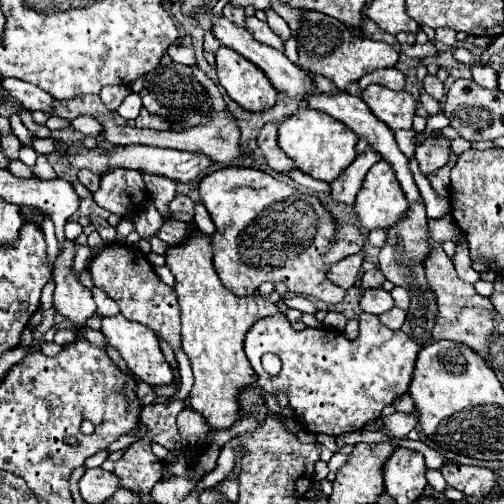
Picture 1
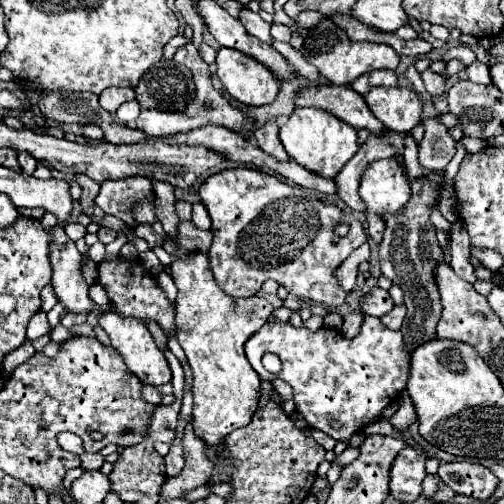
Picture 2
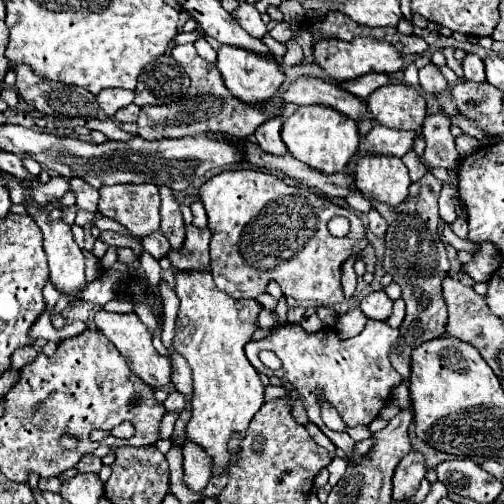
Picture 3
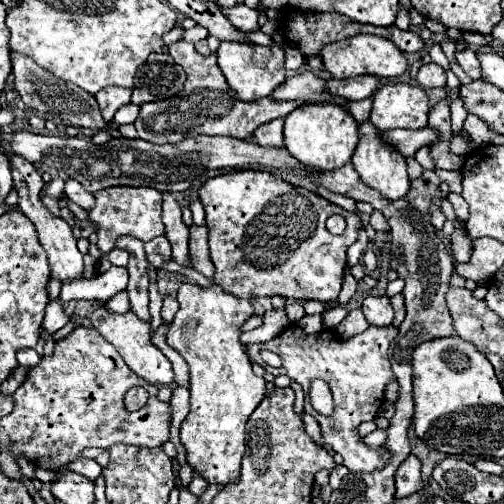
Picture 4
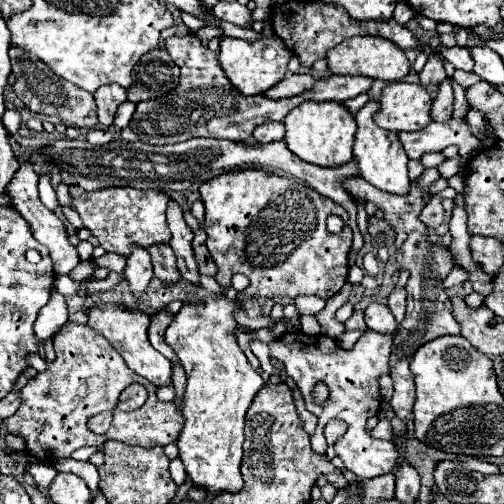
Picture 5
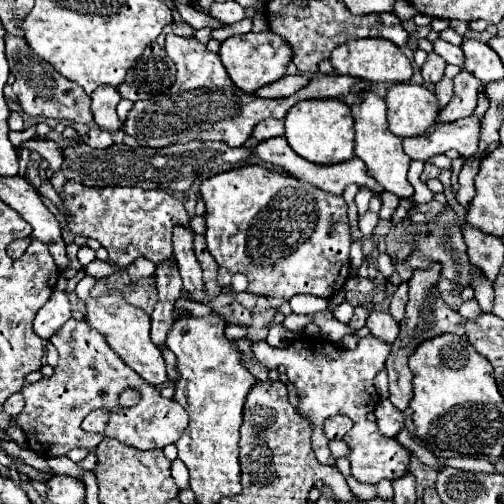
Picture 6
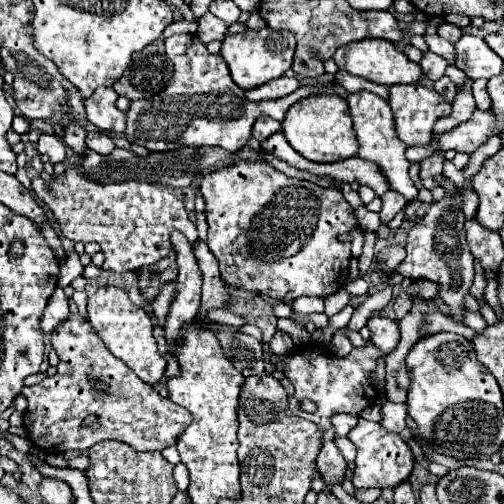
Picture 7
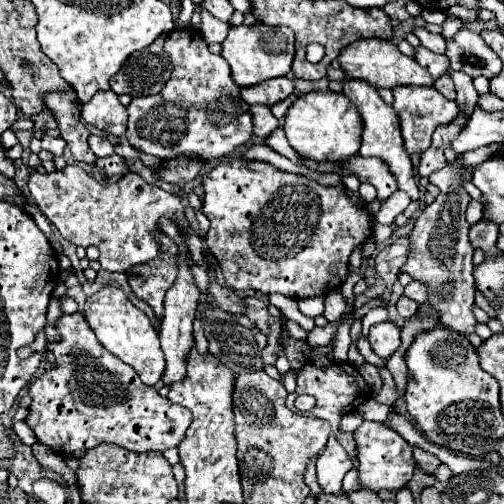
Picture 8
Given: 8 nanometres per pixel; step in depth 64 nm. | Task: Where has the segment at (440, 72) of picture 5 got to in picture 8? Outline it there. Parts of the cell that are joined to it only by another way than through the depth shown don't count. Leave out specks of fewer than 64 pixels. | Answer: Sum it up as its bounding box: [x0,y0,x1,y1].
[414,46,448,80]

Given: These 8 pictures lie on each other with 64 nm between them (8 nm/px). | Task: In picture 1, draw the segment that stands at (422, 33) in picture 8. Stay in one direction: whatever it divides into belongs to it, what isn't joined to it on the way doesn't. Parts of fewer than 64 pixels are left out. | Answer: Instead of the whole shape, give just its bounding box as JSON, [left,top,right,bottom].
[472,64,496,88]

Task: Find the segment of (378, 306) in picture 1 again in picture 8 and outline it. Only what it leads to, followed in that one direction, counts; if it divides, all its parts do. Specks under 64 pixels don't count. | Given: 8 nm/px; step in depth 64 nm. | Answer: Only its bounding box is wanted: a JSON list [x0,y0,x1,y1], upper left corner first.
[368,322,400,360]

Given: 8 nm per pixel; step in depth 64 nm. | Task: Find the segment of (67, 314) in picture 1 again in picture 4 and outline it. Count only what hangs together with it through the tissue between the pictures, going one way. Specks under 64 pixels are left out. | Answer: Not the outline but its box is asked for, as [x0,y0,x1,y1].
[12,156,84,280]

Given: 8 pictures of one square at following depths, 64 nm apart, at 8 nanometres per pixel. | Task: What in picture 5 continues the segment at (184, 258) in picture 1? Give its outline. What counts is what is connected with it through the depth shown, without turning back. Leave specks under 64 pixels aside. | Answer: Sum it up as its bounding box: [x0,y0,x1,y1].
[166,296,264,494]

